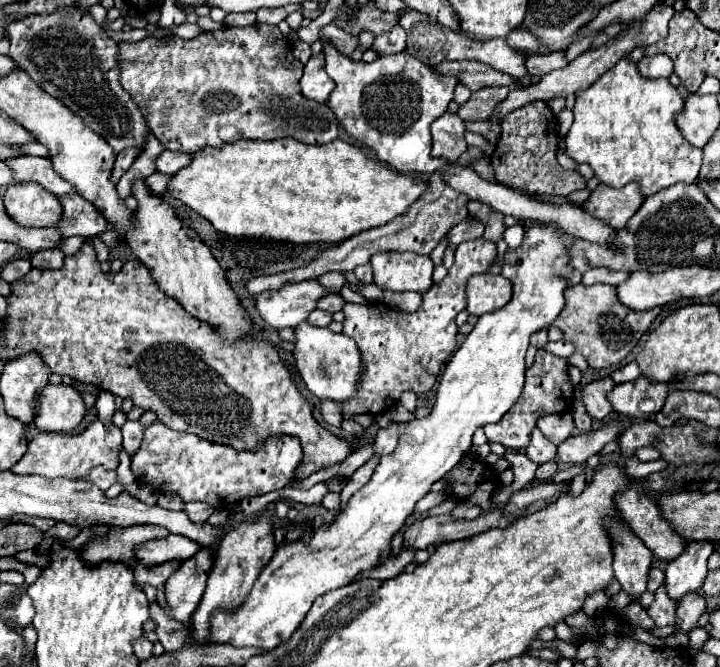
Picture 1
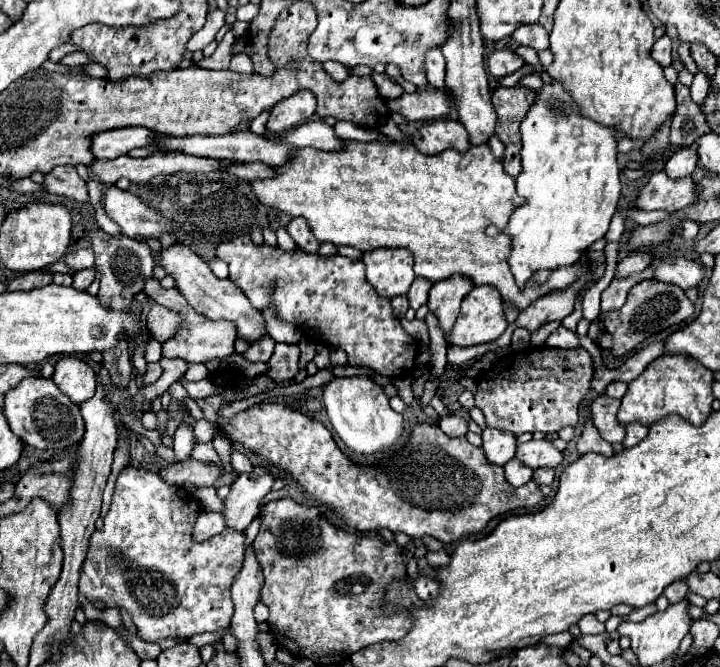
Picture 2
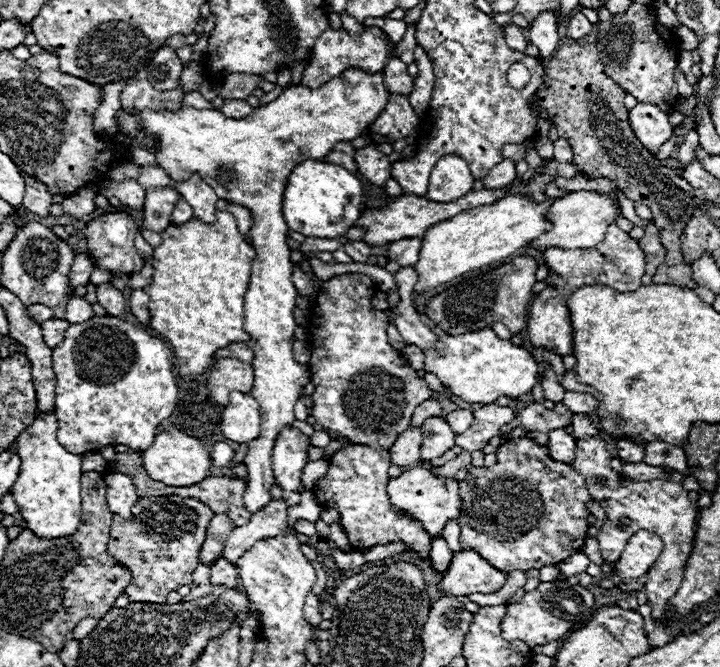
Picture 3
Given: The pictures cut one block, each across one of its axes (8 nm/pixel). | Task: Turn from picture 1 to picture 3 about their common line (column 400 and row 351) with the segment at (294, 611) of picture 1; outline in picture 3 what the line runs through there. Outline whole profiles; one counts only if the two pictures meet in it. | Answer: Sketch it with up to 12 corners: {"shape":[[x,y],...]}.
{"shape":[[492,328],[438,338],[424,372],[492,404],[536,384],[538,362]]}

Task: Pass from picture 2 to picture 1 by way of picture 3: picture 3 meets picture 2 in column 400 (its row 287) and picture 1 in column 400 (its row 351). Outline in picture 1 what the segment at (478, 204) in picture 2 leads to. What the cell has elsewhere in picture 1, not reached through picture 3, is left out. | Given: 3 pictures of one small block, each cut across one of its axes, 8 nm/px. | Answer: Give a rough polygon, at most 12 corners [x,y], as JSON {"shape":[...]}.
{"shape":[[340,138],[196,152],[168,192],[222,234],[338,242],[426,180]]}

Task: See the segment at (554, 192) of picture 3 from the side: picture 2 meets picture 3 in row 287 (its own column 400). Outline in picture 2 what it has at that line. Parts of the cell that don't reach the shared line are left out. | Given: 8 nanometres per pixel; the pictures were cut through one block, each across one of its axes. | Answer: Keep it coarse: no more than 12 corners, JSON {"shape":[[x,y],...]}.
{"shape":[[366,376],[324,386],[328,418],[356,456],[404,434],[380,384]]}

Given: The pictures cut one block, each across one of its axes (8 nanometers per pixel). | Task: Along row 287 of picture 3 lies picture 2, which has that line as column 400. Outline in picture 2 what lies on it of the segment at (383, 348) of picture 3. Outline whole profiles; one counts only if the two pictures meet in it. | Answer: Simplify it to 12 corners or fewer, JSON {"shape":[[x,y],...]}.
{"shape":[[216,246],[260,312],[318,328],[350,366],[404,376],[418,344],[364,262]]}

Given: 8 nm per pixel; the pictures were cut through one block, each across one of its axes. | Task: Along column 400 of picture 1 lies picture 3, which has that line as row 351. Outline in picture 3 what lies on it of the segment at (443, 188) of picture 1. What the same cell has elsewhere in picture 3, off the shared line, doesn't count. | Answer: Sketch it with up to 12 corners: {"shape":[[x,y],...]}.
{"shape":[[234,342],[216,350],[216,358],[252,362],[248,344]]}

